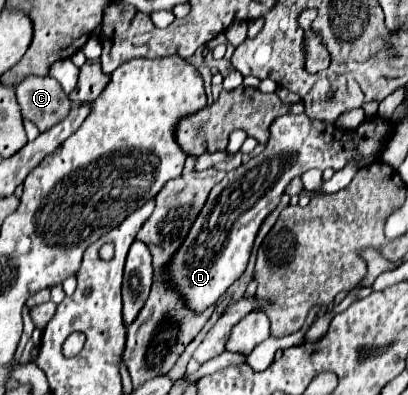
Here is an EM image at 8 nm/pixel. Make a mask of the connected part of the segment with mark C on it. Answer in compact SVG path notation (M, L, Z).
M26 77L16 89L22 117L32 121L42 133L60 123L72 109L68 95L52 77Z

